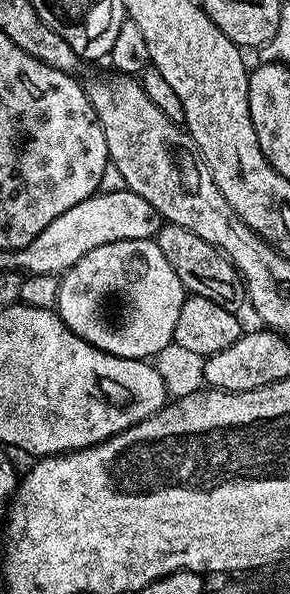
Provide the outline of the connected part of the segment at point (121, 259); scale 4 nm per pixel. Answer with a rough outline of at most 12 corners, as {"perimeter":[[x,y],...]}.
{"perimeter":[[156,240],[60,274],[55,311],[116,357],[170,348],[183,290]]}

